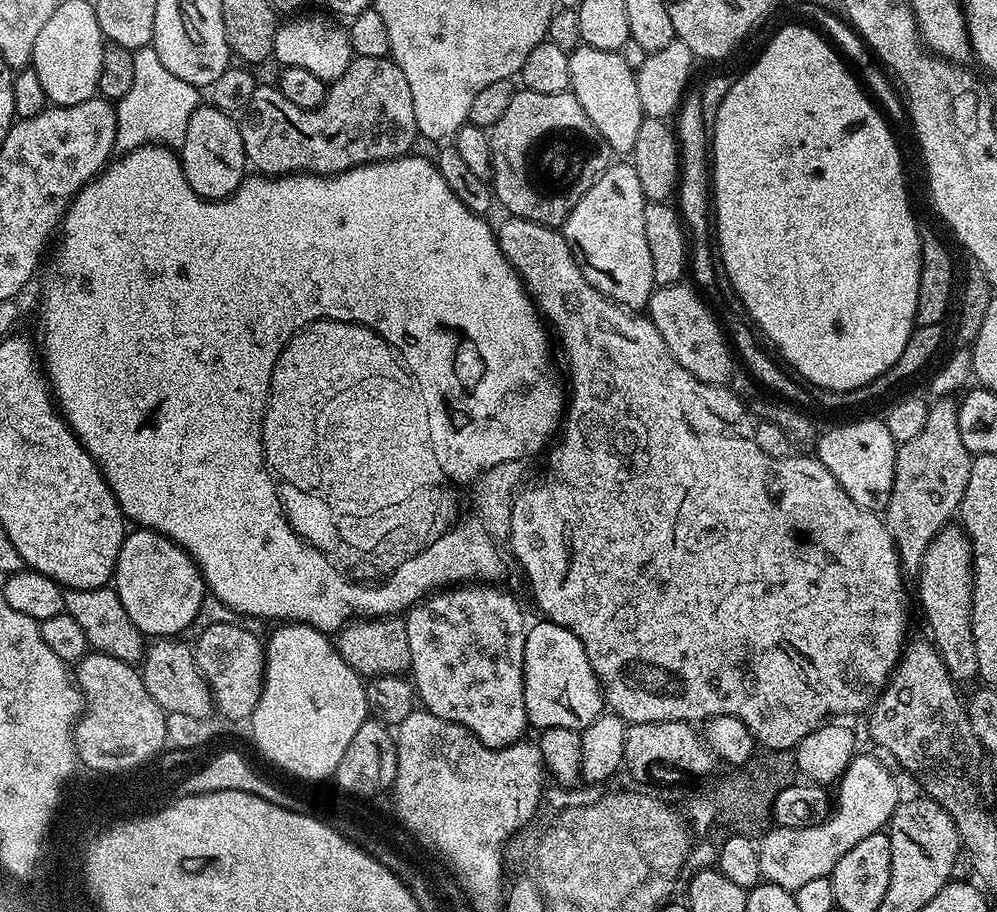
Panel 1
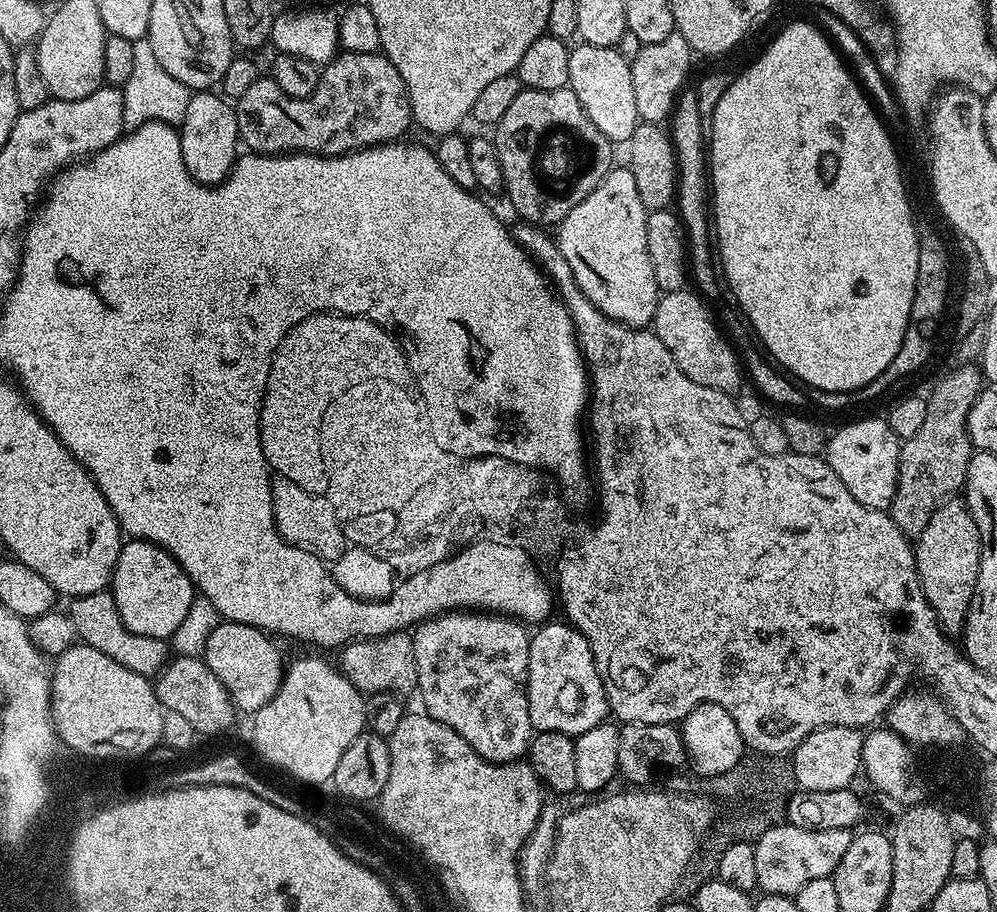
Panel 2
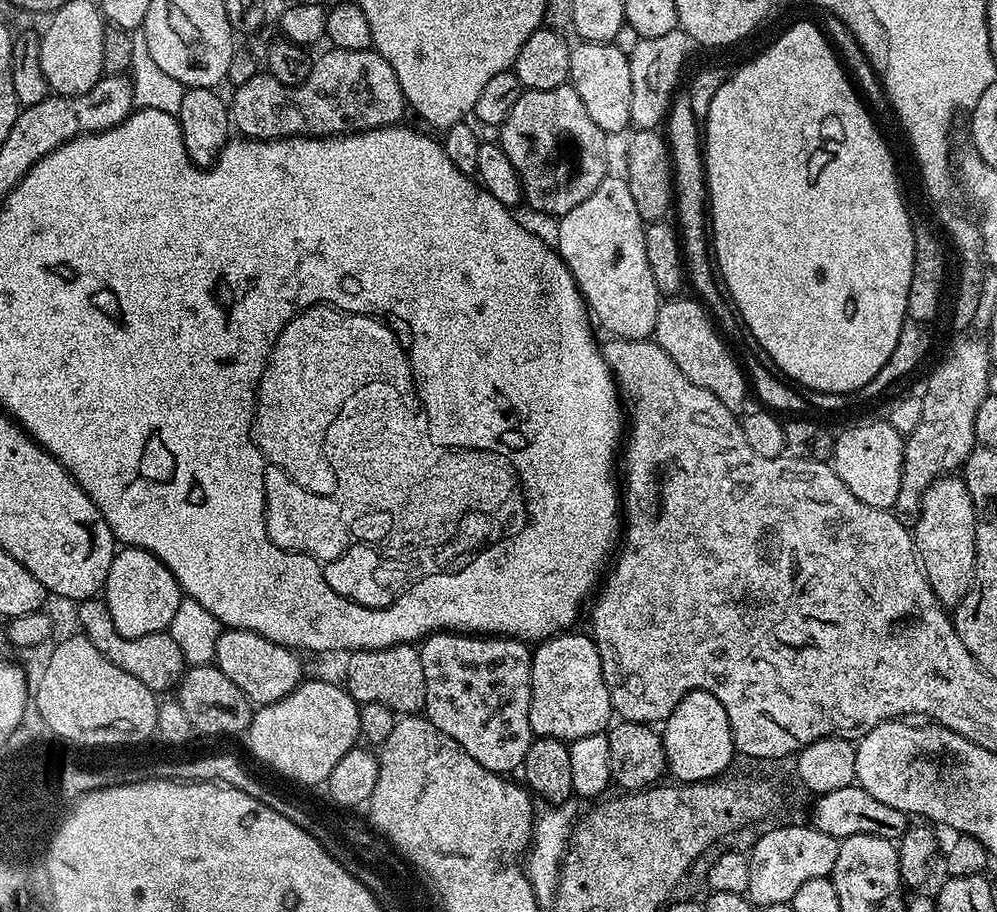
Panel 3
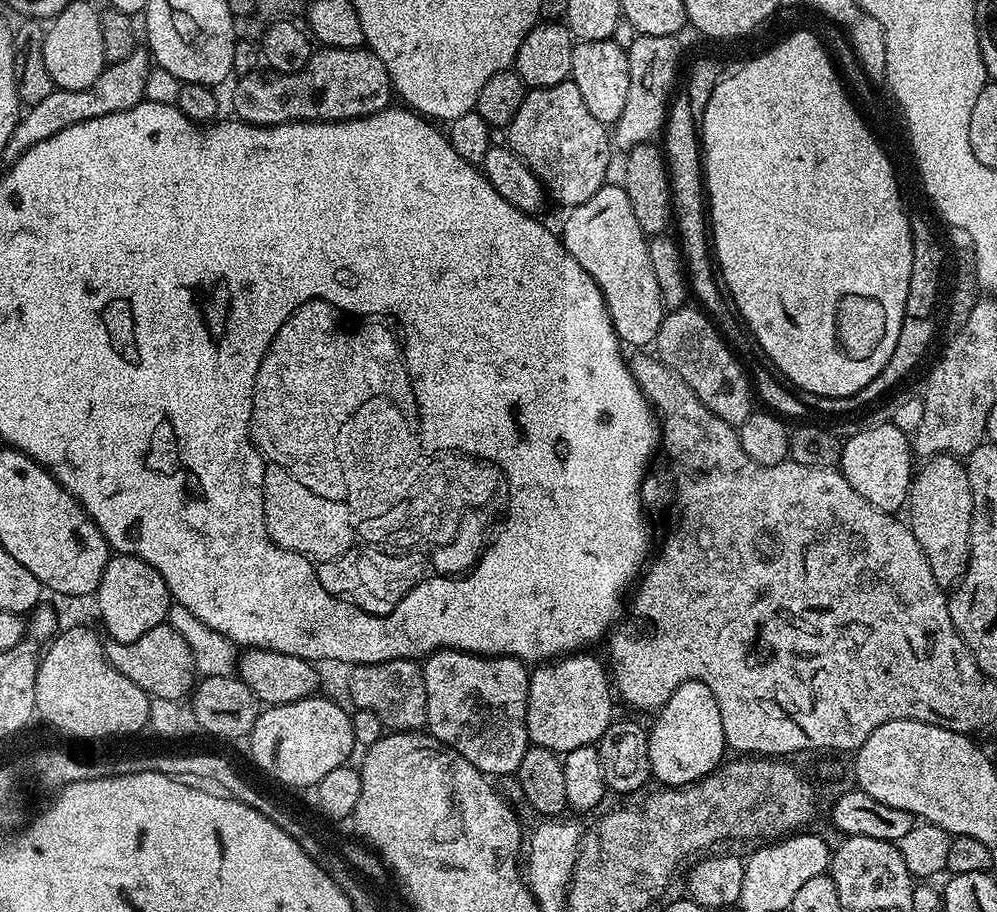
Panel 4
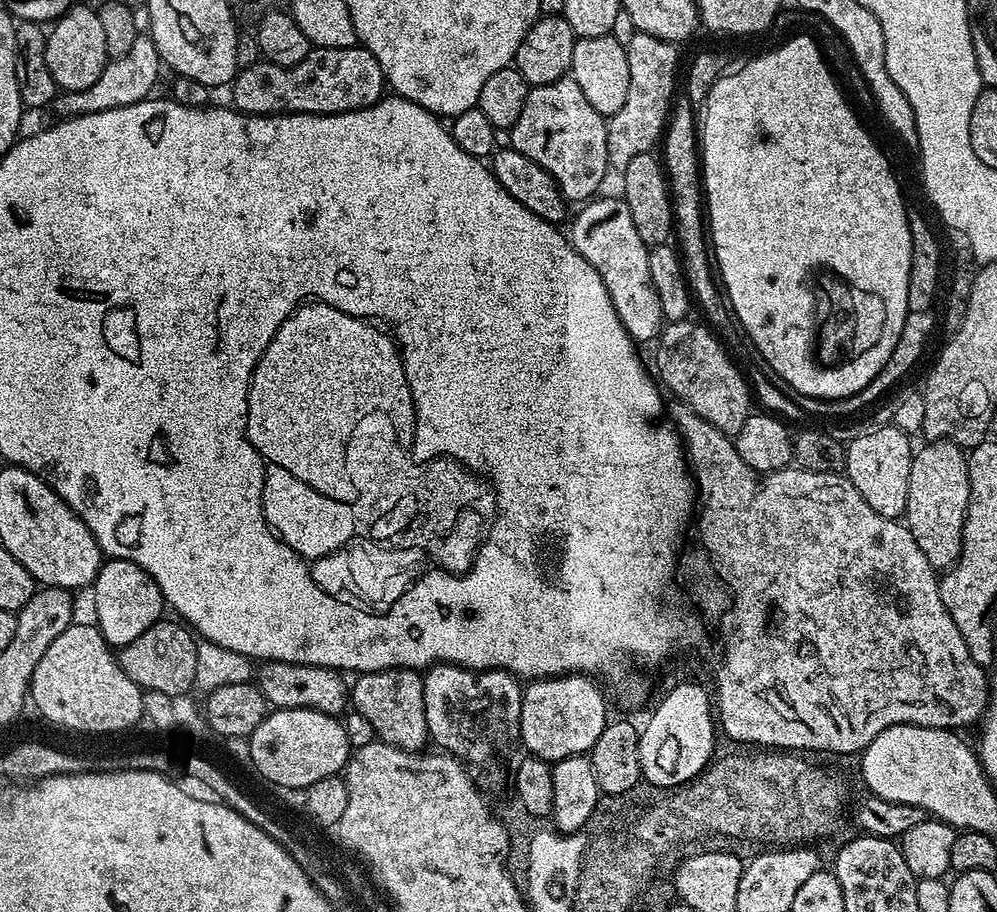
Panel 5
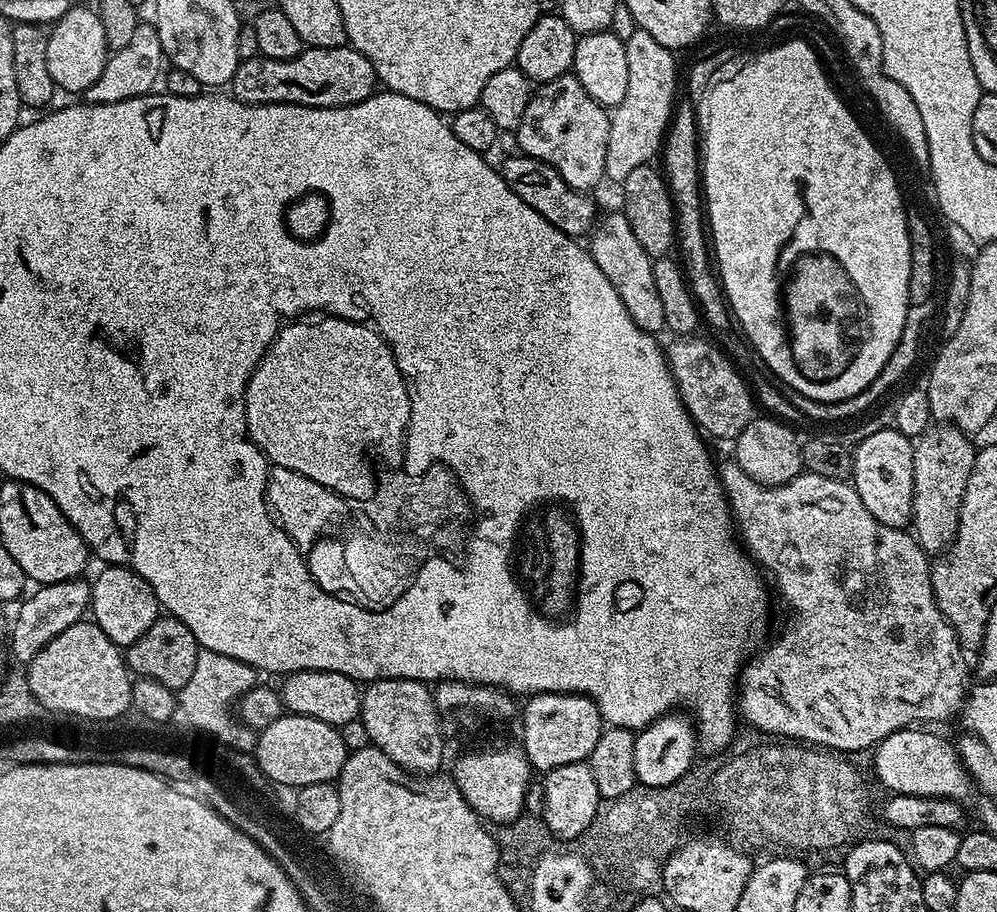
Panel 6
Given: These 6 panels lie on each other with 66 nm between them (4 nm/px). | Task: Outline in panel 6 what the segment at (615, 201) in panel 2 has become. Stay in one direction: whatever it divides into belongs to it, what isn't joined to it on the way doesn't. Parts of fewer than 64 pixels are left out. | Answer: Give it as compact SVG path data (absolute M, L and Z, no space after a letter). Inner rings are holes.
M620 210L610 213L609 216L601 215L591 229L591 236L592 241L587 241L586 244L588 253L592 255L594 262L598 262L598 270L602 270L602 274L606 274L606 278L610 278L610 286L614 286L614 290L618 290L618 298L622 298L622 306L626 306L630 318L634 318L634 322L642 330L653 334L663 333L666 313L662 310L662 298L658 298L658 286L654 286L653 257L648 256L646 250L642 250L642 242L638 242L638 238L634 238L634 230L630 230L627 216Z

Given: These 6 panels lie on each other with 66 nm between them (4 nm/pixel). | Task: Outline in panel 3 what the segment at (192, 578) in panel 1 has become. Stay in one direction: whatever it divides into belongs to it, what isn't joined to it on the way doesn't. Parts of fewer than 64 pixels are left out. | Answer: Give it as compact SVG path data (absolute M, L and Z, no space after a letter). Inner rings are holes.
M121 547L110 562L102 599L122 638L142 638L146 634L167 632L181 598L180 584L174 573L145 548Z

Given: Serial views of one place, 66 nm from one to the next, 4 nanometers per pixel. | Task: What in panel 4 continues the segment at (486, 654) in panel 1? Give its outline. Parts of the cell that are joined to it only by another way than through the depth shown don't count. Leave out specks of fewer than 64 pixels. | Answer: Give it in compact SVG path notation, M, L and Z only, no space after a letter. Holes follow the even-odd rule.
M438 648L423 657L422 667L424 669L424 681L426 682L426 714L428 715L427 731L438 742L442 742L448 748L452 748L466 762L470 762L479 772L489 778L511 776L517 771L522 756L526 754L530 741L528 738L528 727L526 726L526 714L528 713L528 678L530 668L523 660L517 660L514 656L478 656L474 652L462 652L459 648Z

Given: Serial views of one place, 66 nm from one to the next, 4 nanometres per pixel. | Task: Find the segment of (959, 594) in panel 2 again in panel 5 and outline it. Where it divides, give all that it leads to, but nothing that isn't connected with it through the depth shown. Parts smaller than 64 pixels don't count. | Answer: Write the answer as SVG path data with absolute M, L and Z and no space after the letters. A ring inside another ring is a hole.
M934 440L925 443L925 448L915 453L910 470L910 490L906 494L906 510L903 519L908 525L914 542L926 554L926 562L937 570L947 570L958 562L964 537L964 523L968 517L970 502L970 478L968 477L968 458L965 449L953 440Z

